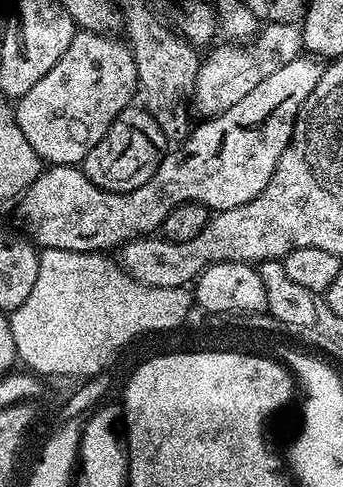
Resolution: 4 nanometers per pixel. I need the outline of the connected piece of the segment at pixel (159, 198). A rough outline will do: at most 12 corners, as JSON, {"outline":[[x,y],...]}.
{"outline":[[300,57],[132,191],[48,166],[19,203],[39,249],[110,252],[182,203],[269,185],[324,64]]}

